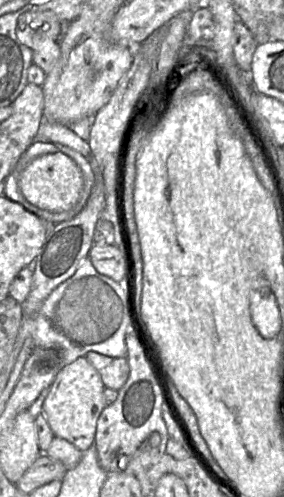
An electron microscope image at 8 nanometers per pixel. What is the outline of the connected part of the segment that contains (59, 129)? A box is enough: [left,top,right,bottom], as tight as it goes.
[34,120,93,163]

